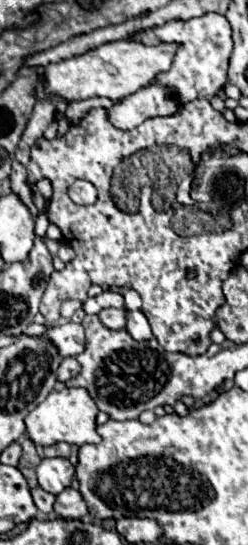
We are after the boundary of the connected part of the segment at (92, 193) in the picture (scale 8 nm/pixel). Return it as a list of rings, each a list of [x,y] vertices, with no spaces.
[[[77,180],[73,182],[73,186],[69,188],[69,198],[75,204],[93,204],[97,200],[97,190],[91,182],[87,180]]]

